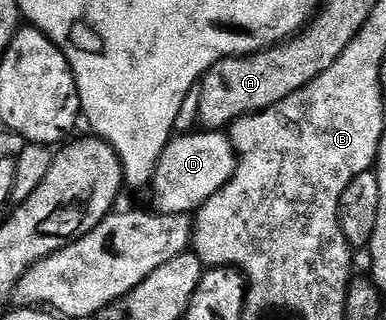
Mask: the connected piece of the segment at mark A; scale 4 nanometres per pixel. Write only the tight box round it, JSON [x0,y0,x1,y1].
[195,18,364,132]

